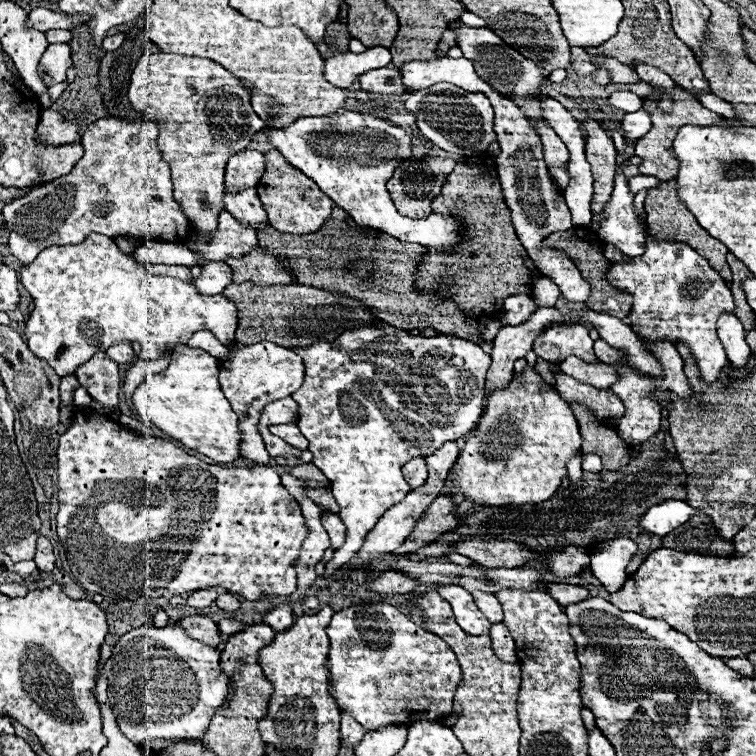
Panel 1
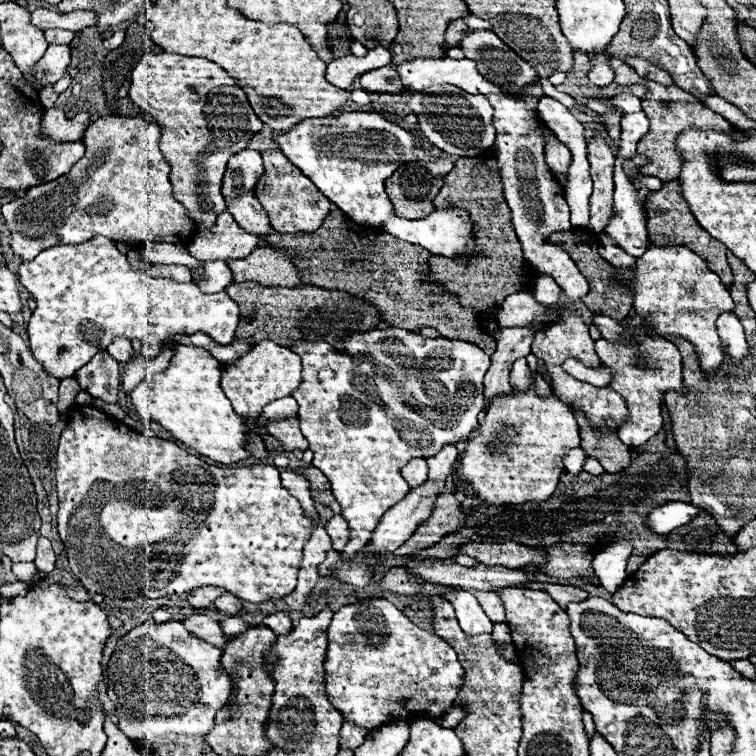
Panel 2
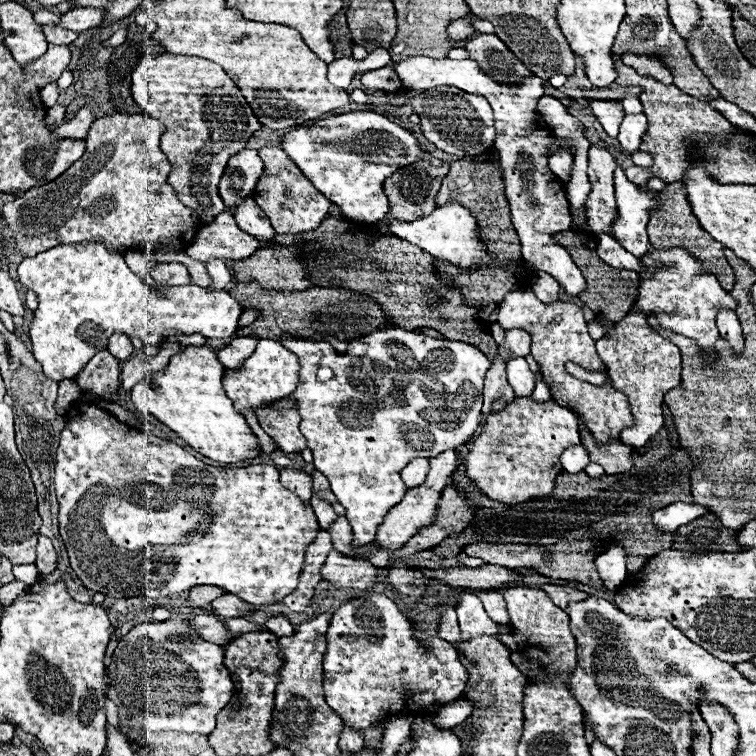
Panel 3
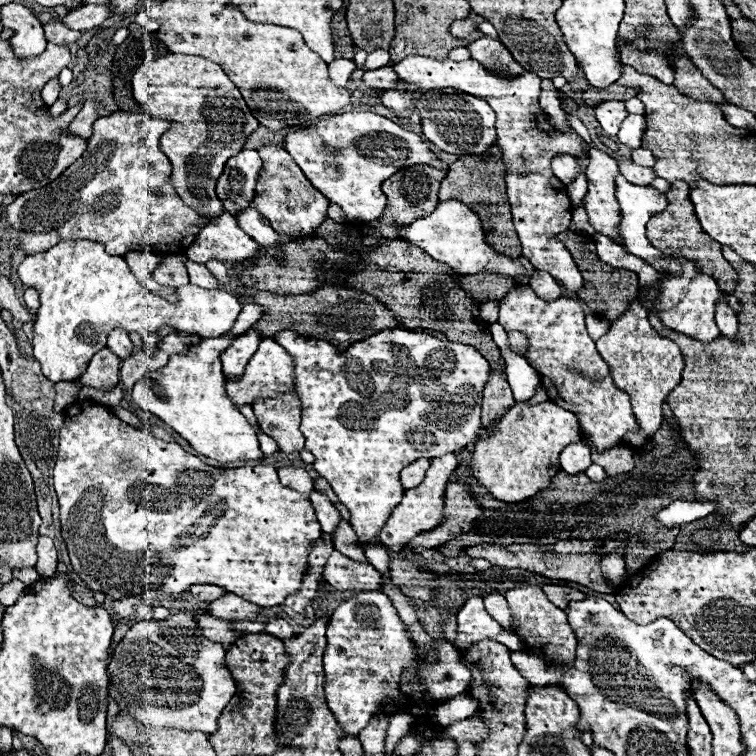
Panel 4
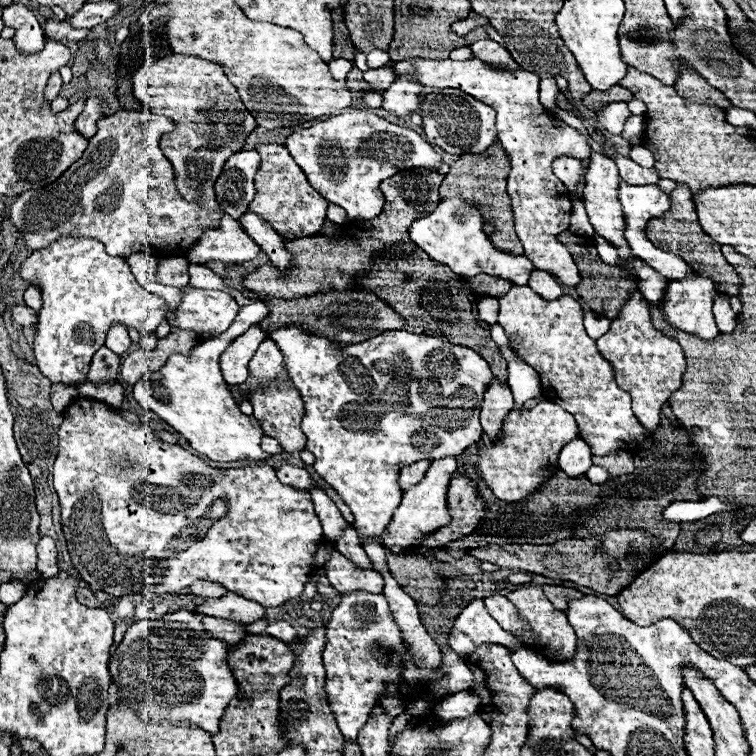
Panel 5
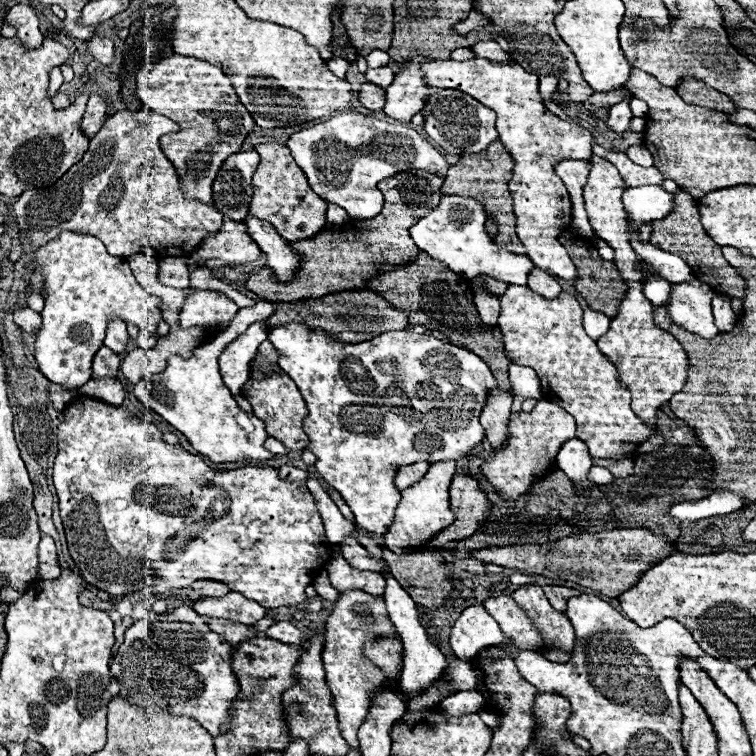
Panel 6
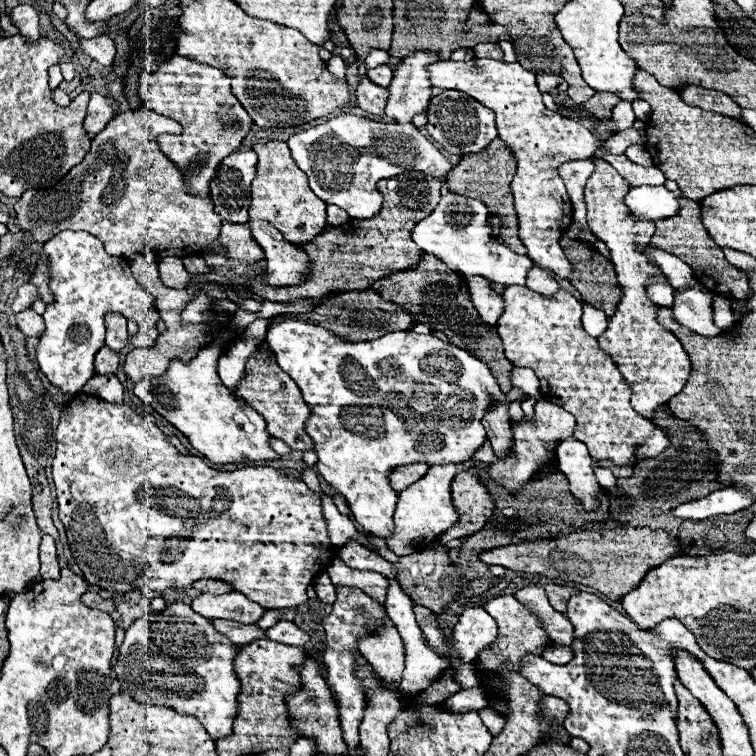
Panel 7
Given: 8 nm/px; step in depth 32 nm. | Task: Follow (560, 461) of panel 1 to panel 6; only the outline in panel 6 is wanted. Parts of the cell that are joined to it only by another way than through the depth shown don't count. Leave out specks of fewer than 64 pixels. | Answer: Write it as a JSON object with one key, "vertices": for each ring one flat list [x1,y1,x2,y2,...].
{"vertices":[[540,400,530,414,526,412,512,414,508,422,508,430,510,430,508,444,502,450,492,452,492,460,486,460,482,464,482,472,486,480,494,484,504,498,516,500,516,496,528,490,530,484,550,474,546,468,556,468,556,452,560,444,564,444,564,440,574,438,576,422,558,404]]}

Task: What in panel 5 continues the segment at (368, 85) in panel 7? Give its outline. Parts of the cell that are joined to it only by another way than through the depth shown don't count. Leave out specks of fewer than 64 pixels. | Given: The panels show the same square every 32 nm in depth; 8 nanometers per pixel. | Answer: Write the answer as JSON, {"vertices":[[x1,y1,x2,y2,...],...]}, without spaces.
{"vertices":[[366,86,362,90,362,102,366,108,382,108,382,90]]}

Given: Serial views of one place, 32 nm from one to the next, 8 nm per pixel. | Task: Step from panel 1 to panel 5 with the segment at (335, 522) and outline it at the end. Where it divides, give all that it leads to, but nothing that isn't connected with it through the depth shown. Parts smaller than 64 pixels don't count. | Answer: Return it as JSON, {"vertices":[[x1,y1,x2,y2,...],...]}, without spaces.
{"vertices":[[348,528,344,530,342,538,336,542,336,550,340,554,344,554,352,564,356,564,358,568,374,568,372,560,366,556,358,536,356,536,356,530,354,528]]}

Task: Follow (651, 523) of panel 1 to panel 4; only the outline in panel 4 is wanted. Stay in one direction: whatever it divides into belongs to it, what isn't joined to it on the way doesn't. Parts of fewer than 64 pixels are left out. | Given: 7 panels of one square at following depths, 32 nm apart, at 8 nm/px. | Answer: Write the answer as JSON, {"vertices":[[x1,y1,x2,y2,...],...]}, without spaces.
{"vertices":[[674,500,668,508,664,508,656,518,666,526,680,526,692,520,700,520,708,514,714,514,718,508,716,502,688,502,688,500]]}

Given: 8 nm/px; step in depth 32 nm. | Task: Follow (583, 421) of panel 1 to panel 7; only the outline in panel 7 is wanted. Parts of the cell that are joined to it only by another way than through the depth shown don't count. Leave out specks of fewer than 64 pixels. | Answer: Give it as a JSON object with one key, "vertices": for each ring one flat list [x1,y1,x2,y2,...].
{"vertices":[[598,460,596,464,604,466,604,468,610,468,616,478,628,478,628,476,632,476,632,468,630,466,614,466,612,462,606,462,606,460]]}

